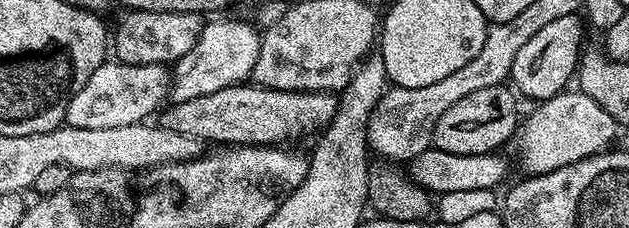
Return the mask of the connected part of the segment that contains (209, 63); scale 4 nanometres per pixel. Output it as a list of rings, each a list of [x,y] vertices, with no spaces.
[[[224,17],[213,18],[216,19],[213,23],[205,22],[194,49],[190,49],[186,57],[175,63],[174,74],[170,79],[170,95],[175,102],[190,101],[190,97],[202,97],[206,93],[232,87],[251,76],[254,61],[258,61],[261,32],[256,32],[250,24],[243,23],[240,19],[220,18]]]

